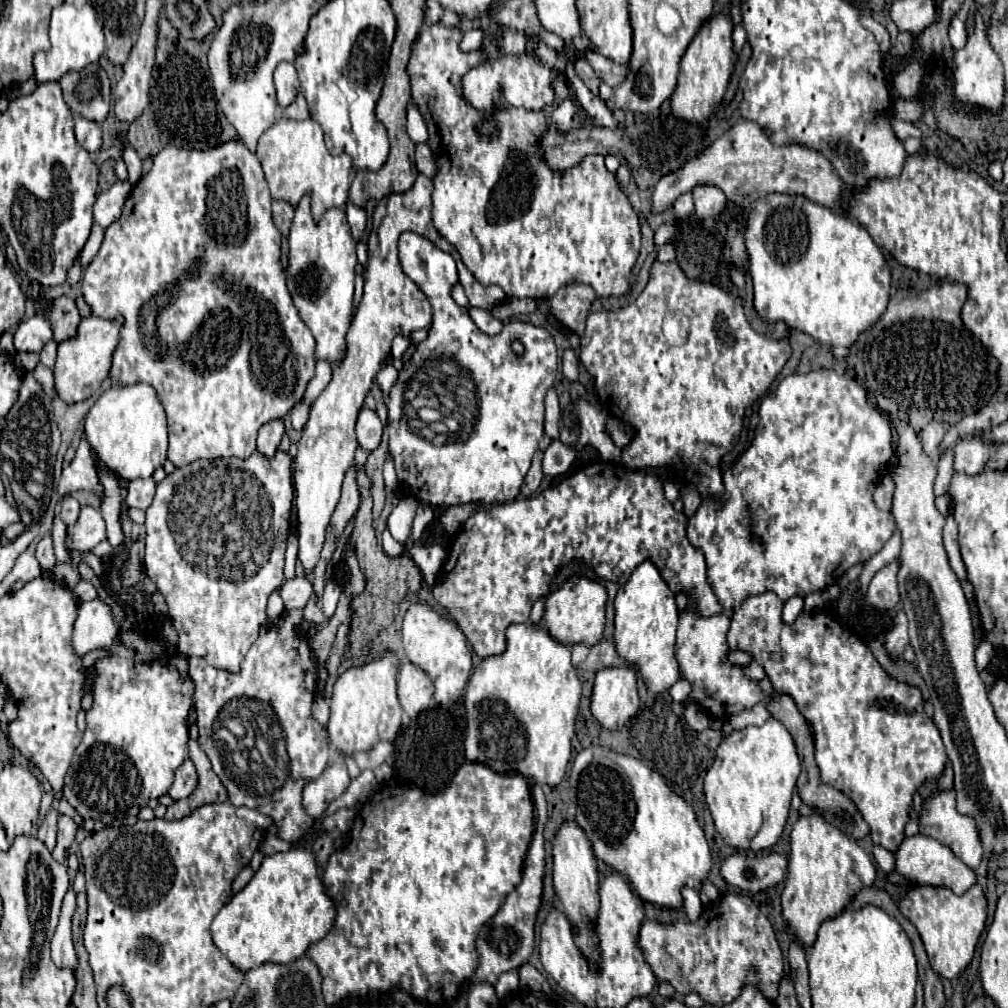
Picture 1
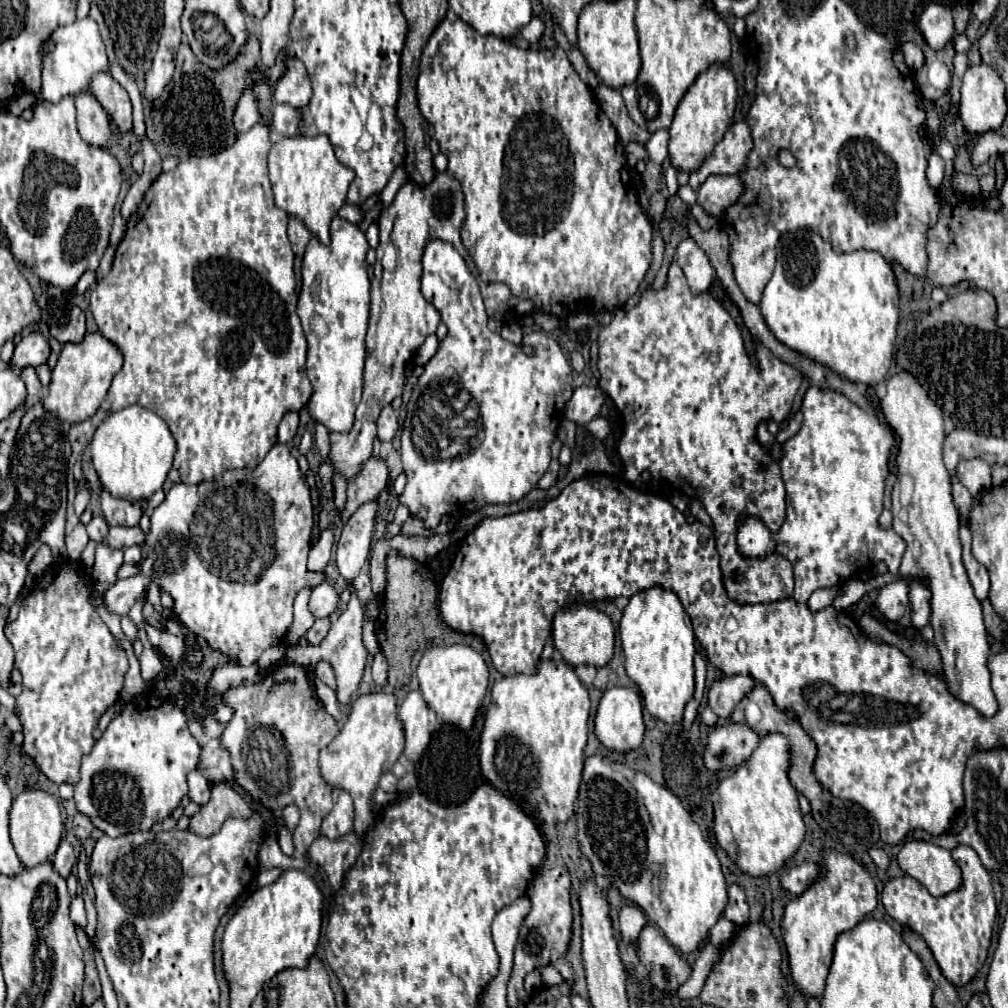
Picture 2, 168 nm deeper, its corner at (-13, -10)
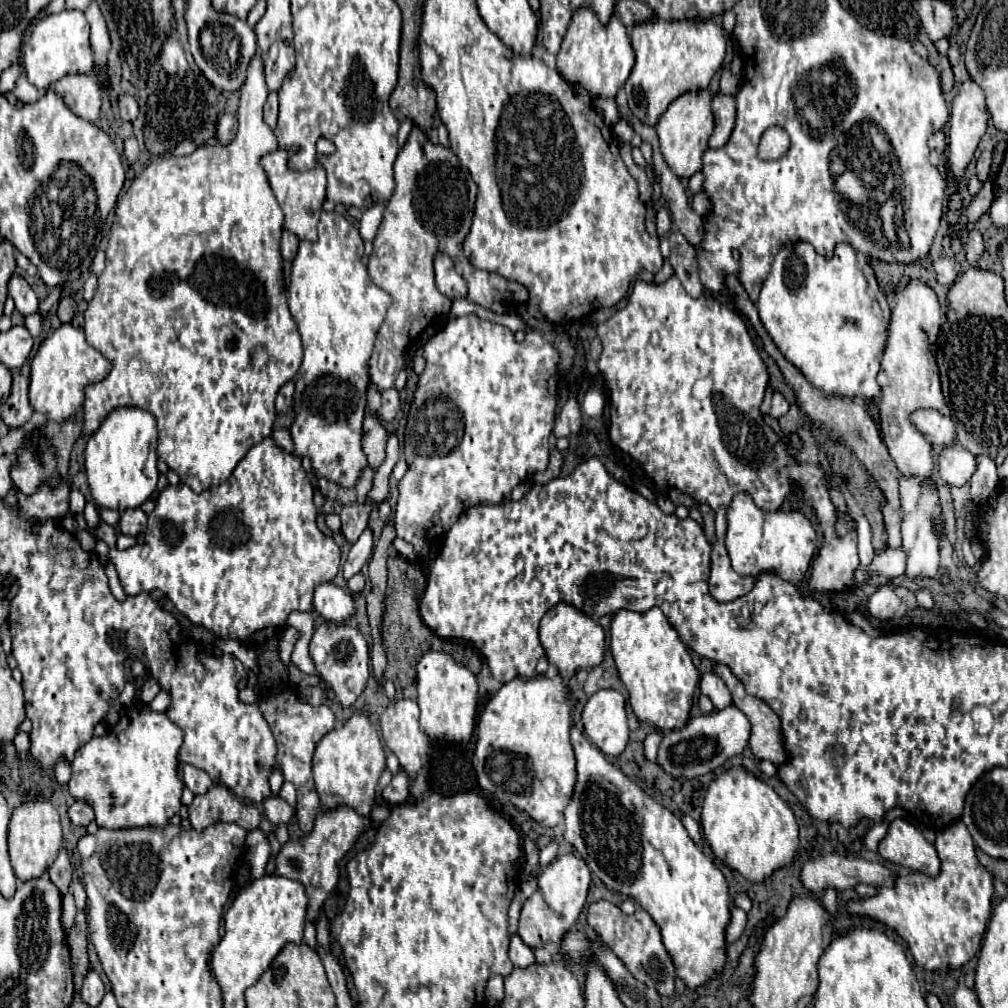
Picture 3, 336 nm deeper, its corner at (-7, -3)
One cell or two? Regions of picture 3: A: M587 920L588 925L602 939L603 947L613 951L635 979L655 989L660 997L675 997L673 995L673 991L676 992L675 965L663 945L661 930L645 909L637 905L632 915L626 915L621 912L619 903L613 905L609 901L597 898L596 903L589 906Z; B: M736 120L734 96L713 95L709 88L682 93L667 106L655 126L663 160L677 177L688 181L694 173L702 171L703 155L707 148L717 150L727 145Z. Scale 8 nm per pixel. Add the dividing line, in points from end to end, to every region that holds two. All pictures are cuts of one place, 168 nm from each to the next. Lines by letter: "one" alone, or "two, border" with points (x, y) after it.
A: one
B: two, border (714, 95), (710, 102), (714, 129), (707, 141), (708, 147)

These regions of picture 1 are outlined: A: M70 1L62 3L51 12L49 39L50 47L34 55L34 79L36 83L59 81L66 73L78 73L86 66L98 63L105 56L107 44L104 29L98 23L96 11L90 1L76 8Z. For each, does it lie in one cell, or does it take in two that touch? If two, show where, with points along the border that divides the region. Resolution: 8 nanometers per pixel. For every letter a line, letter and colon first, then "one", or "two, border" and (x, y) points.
A: one

